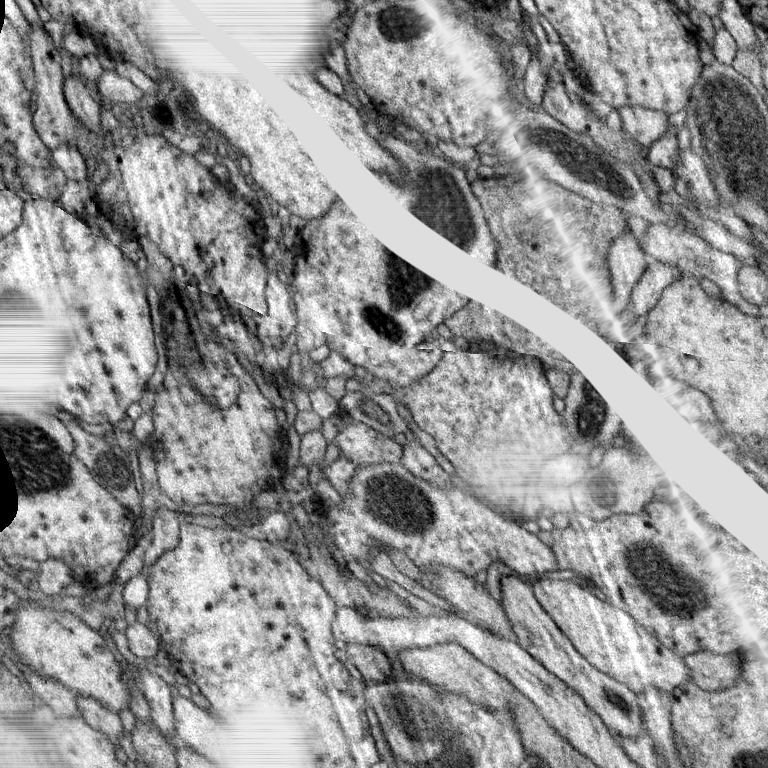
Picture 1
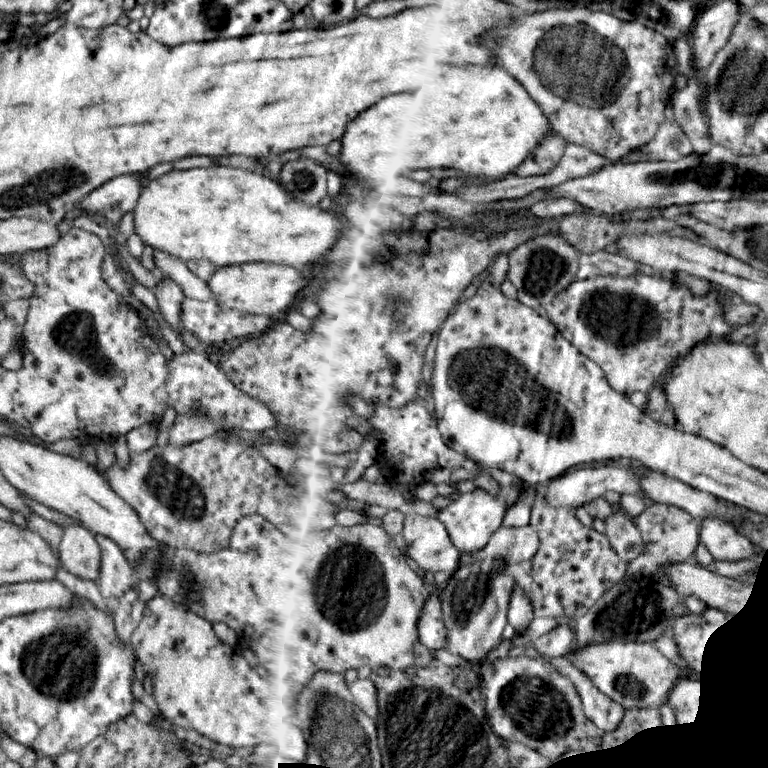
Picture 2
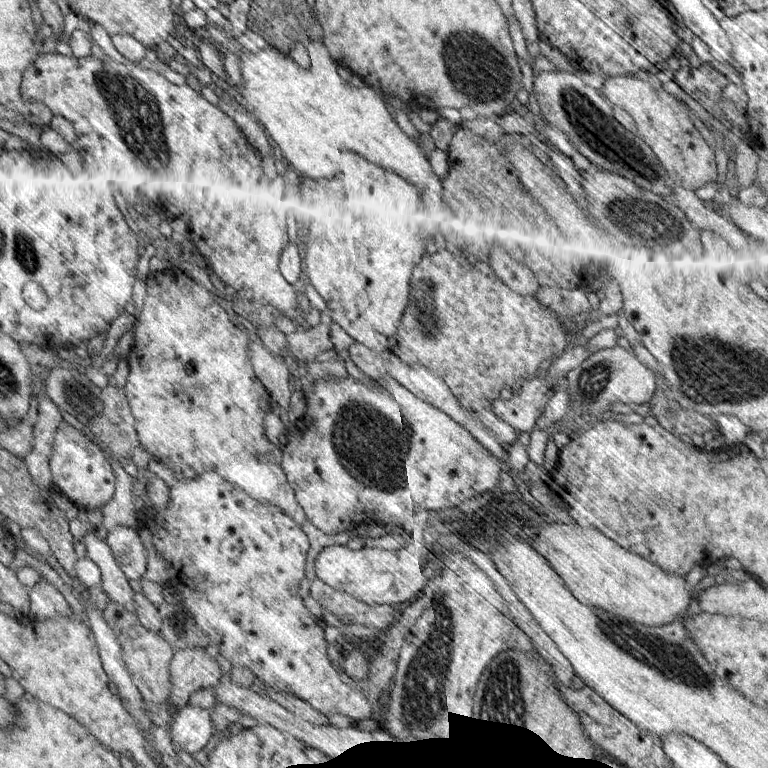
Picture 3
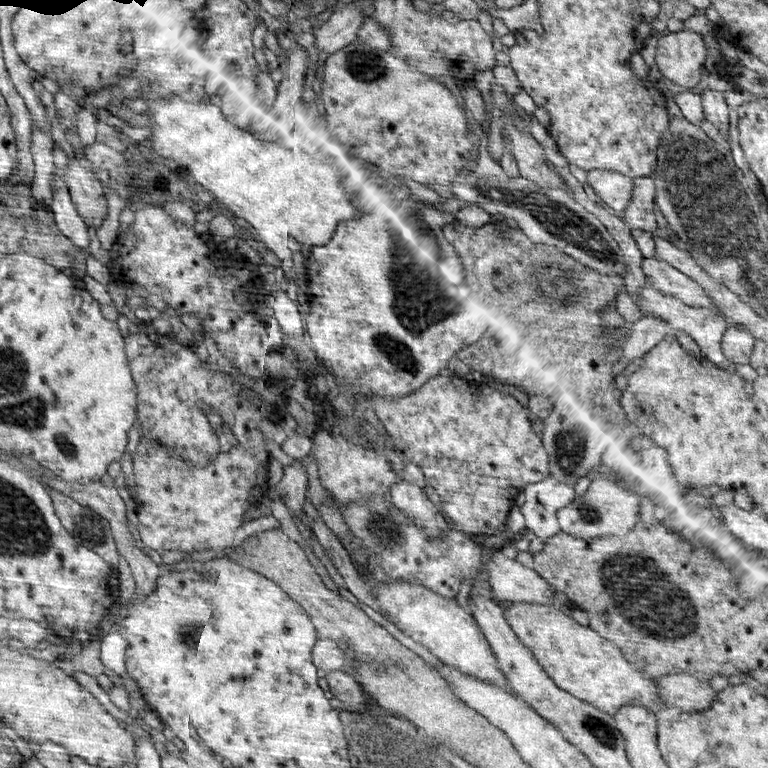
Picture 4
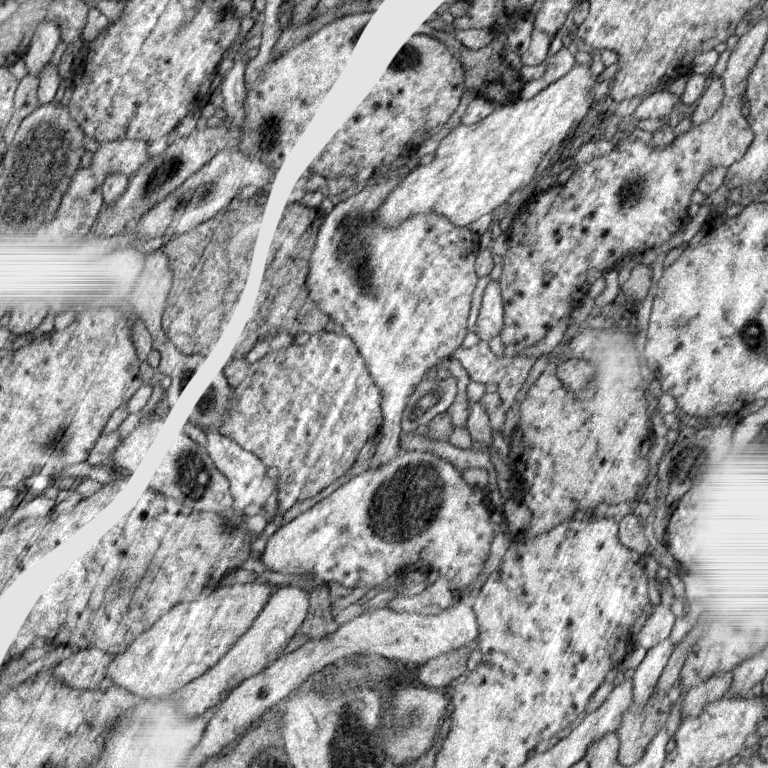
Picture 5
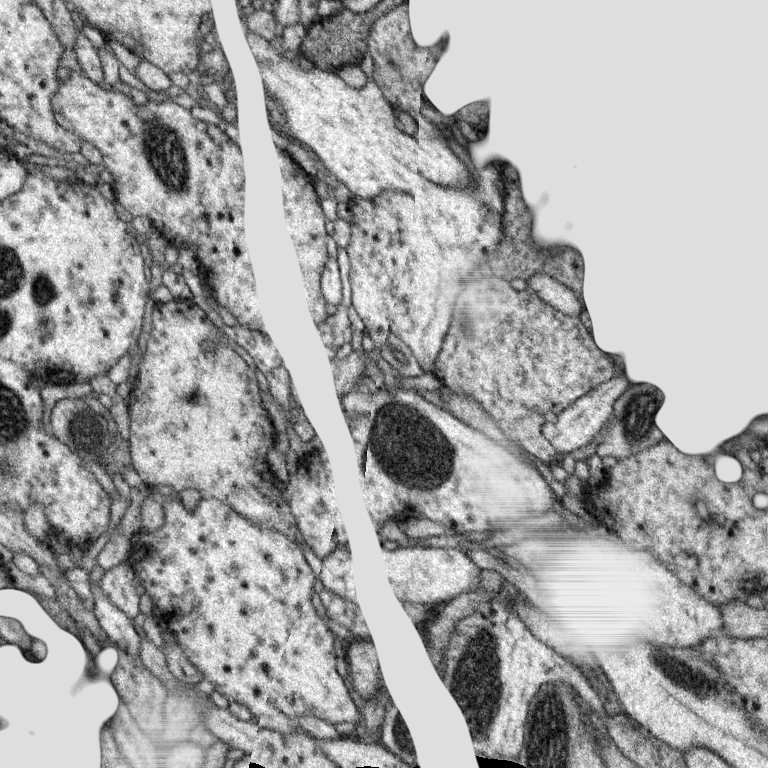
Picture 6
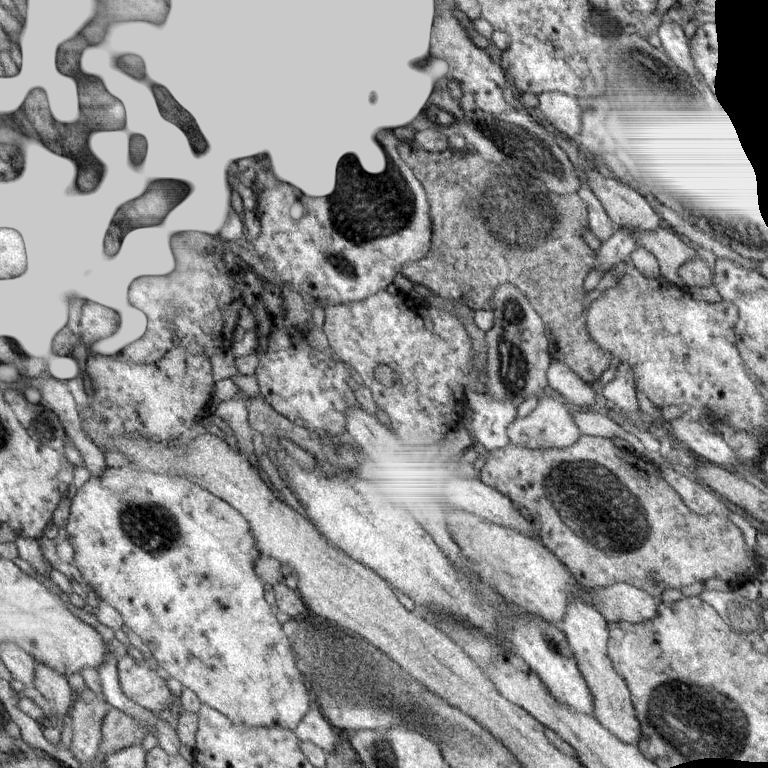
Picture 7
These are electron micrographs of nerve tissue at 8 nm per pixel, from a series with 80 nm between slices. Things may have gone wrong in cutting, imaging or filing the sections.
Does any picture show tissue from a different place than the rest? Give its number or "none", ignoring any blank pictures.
2

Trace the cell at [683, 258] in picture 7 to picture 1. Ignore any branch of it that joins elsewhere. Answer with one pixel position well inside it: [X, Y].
[669, 244]

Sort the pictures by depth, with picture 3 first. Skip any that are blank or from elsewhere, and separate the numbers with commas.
3, 6, 5, 1, 4, 7

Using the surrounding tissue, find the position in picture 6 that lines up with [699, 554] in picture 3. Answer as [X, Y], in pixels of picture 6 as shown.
[744, 578]

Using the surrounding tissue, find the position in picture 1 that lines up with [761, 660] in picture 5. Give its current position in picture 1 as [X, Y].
[35, 669]

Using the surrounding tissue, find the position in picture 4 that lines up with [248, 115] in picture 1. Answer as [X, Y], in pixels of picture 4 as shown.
[249, 178]

